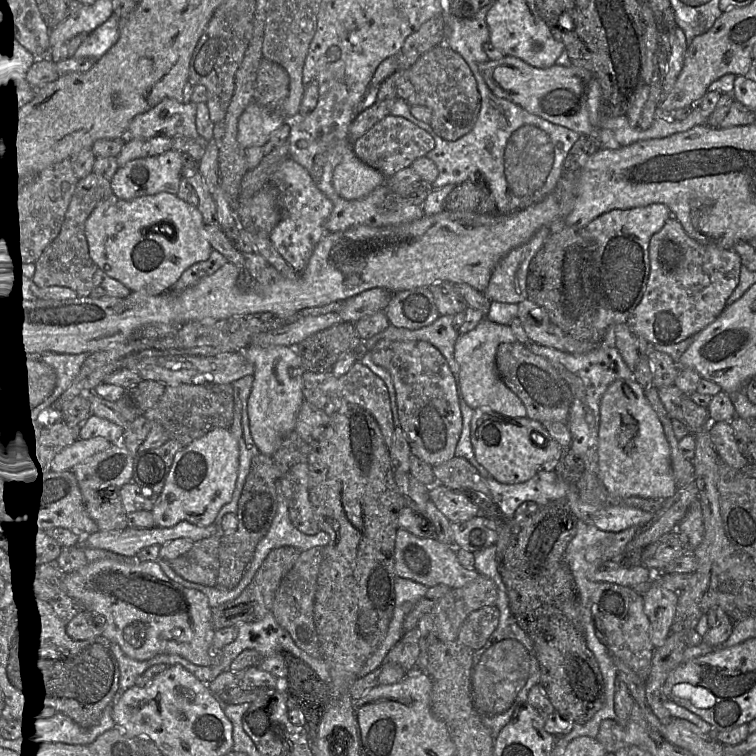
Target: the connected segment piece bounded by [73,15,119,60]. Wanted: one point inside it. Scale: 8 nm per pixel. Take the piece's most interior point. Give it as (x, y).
(98, 42)

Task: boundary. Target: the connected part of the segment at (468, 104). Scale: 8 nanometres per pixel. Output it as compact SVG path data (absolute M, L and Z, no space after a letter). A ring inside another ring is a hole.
M440 44L424 53L407 72L414 93L406 100L412 106L431 109L430 126L434 133L447 141L455 141L472 130L477 120L481 99L476 80L464 59L455 51Z

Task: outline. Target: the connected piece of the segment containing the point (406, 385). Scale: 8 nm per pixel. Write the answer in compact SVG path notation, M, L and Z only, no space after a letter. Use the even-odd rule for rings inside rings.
M380 340L371 350L371 359L391 374L400 428L411 454L431 467L452 459L461 435L462 415L453 374L443 355L426 341Z

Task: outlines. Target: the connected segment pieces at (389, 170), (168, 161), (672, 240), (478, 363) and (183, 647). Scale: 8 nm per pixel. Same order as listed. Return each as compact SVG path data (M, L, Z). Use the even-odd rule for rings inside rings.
M390 114L353 143L354 154L385 177L392 176L399 170L410 166L413 161L425 156L433 148L434 140L425 130L403 117Z
M170 149L159 155L131 160L118 167L110 180L113 194L122 200L160 192L176 194L183 167L180 153Z
M673 216L651 237L649 257L650 274L645 293L626 323L634 334L650 345L677 344L697 335L723 312L727 299L739 282L741 257L732 249L700 244L685 232L681 223Z
M483 319L473 330L460 335L454 346L459 366L459 385L466 404L474 409L490 409L505 417L526 417L526 409L518 396L500 378L496 367L497 348L502 343L517 341L509 325Z
M100 559L88 562L76 571L64 574L56 580L59 586L85 610L104 617L102 636L116 643L130 658L149 660L160 654L175 654L197 666L213 666L220 661L222 649L214 646L215 629L209 600L201 591L186 588L171 580L158 561L137 559Z

